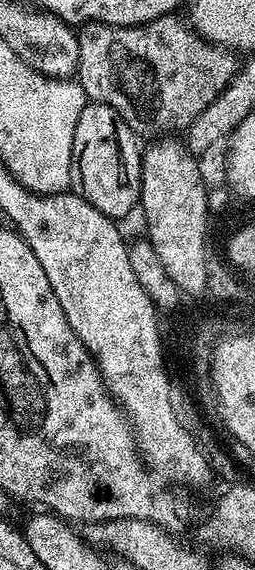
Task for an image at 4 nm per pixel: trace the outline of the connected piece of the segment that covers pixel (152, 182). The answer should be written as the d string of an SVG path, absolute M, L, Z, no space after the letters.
M165 135L144 146L139 209L145 212L145 225L149 228L147 239L155 247L167 275L181 282L185 289L197 290L204 285L201 253L207 247L205 232L211 220L209 194L200 177L198 158L189 152L184 140L177 139Z

